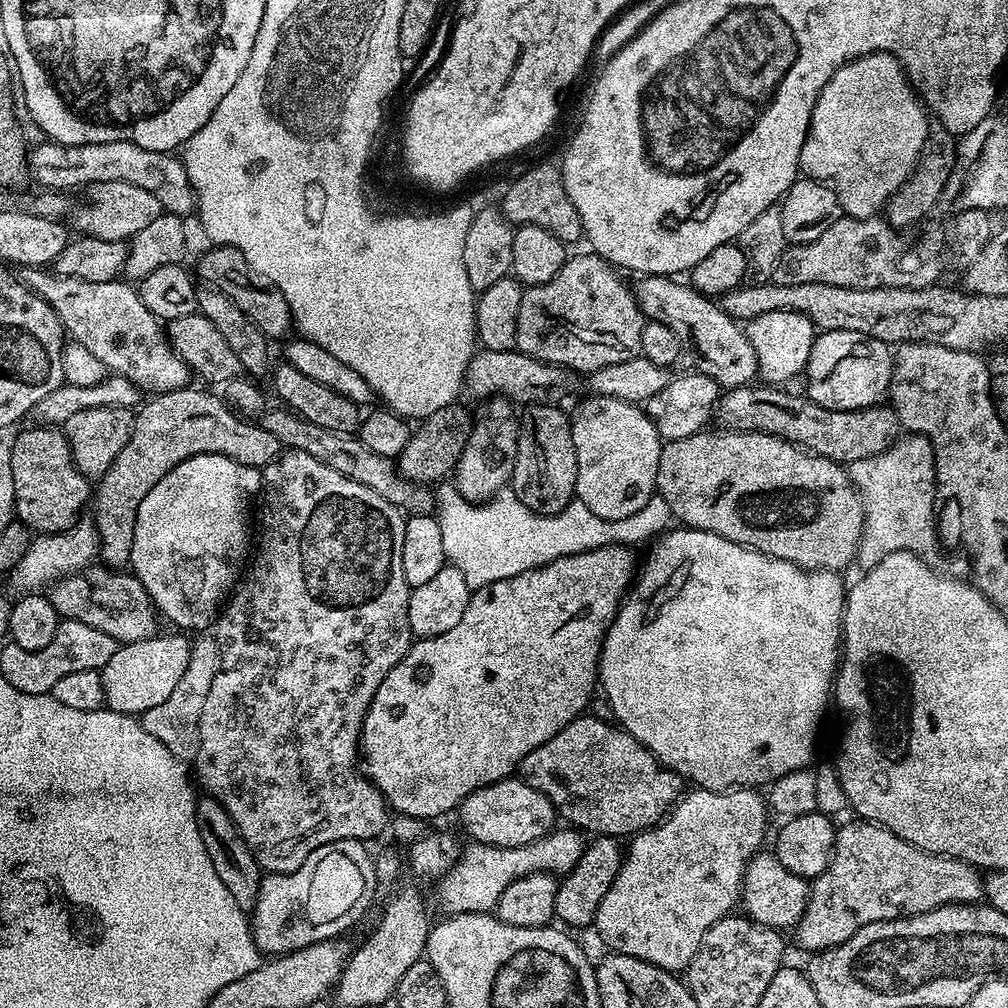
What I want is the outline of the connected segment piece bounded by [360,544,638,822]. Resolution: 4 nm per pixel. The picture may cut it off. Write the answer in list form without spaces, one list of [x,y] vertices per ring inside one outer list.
[[[611,544],[598,550],[588,550],[582,554],[572,554],[566,558],[558,558],[549,564],[538,566],[534,570],[526,570],[522,574],[514,574],[514,578],[502,578],[498,582],[490,582],[490,586],[475,589],[469,595],[468,605],[458,618],[458,623],[450,626],[446,634],[420,638],[413,643],[408,652],[382,678],[382,686],[378,686],[378,694],[374,694],[374,702],[364,719],[360,731],[360,747],[362,749],[362,768],[377,790],[383,794],[388,807],[393,813],[401,816],[413,816],[416,820],[431,822],[435,816],[444,816],[448,811],[459,809],[462,801],[474,790],[499,780],[507,780],[519,769],[521,762],[542,742],[554,738],[564,725],[574,722],[576,717],[585,711],[584,708],[592,700],[592,691],[598,688],[598,665],[600,662],[600,646],[604,642],[604,634],[612,625],[612,620],[620,608],[629,588],[633,587],[634,577],[638,572],[638,556],[631,547],[623,544]]]

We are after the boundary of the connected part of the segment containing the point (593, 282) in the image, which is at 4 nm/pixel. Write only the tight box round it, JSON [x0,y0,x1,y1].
[515,254,646,374]

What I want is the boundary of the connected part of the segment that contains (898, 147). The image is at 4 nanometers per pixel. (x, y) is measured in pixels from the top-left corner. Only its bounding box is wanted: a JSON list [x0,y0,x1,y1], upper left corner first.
[799,52,929,218]

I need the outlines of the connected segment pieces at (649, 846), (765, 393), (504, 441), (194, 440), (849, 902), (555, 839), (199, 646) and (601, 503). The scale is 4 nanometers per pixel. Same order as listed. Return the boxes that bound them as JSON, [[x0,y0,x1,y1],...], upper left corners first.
[[594,786,770,974],[714,386,901,466],[454,398,520,502],[90,386,282,570],[794,818,983,954],[439,826,586,914],[140,637,220,762],[570,396,662,520]]

